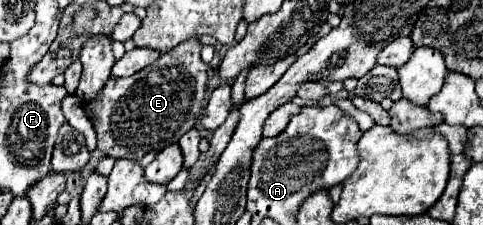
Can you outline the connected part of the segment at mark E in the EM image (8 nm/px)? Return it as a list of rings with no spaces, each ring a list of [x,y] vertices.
[[[198,39],[160,55],[152,65],[124,79],[110,79],[100,97],[88,105],[98,135],[98,149],[114,159],[142,159],[150,151],[178,143],[202,115],[208,65],[202,63]]]

